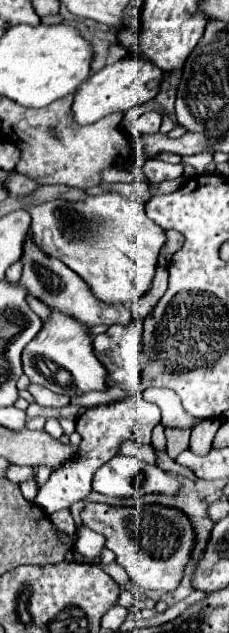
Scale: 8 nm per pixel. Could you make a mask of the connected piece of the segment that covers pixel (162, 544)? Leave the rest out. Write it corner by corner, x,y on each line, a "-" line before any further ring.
87,503
81,519
85,527
105,537
105,547
115,553
115,561
125,569
135,587
143,591
173,591
181,583
183,569
193,549
193,529
181,511
161,505
131,509

